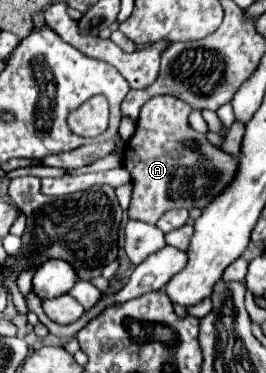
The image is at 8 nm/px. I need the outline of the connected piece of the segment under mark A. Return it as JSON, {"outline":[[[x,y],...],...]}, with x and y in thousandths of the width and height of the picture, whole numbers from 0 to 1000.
{"outline":[[[579,257],[534,284],[526,316],[511,327],[511,354],[474,381],[474,397],[466,397],[466,445],[489,456],[496,493],[504,493],[496,542],[481,558],[481,574],[496,590],[541,590],[556,601],[586,601],[594,584],[639,558],[699,558],[699,563],[774,558],[880,483],[895,456],[895,424],[805,391],[774,370],[774,359],[722,349],[707,332],[714,300],[722,290],[662,257]]]}

